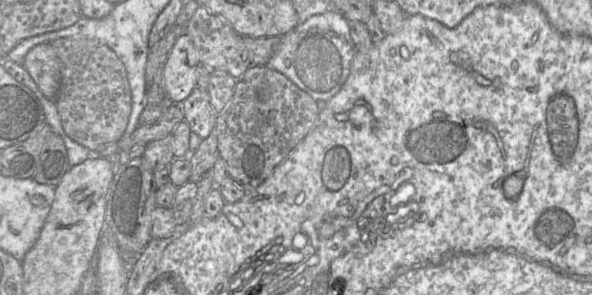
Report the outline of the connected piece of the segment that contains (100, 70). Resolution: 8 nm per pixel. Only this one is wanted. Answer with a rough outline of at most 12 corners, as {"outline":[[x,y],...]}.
{"outline":[[97,40],[47,44],[55,103],[91,152],[118,142],[132,109],[122,61]]}

